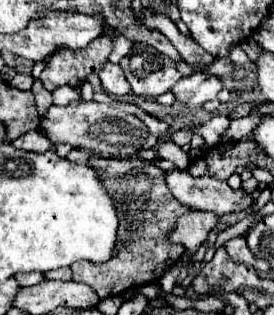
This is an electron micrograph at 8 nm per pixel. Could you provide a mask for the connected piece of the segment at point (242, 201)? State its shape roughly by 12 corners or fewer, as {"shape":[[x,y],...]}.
{"shape":[[167,171],[179,203],[217,215],[255,203],[245,189],[221,179]]}

